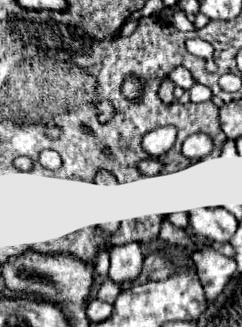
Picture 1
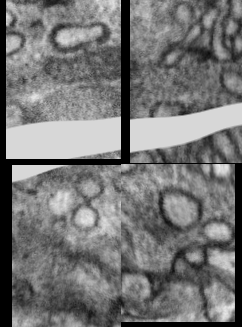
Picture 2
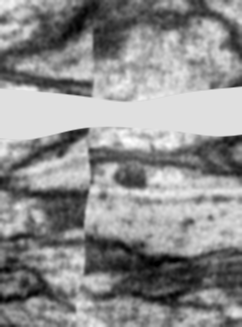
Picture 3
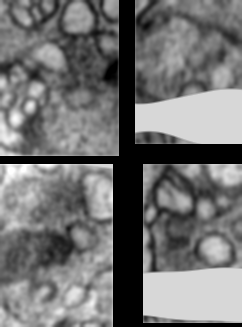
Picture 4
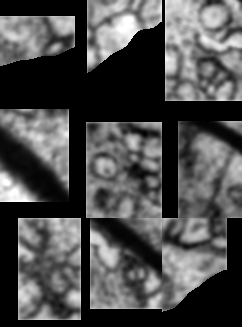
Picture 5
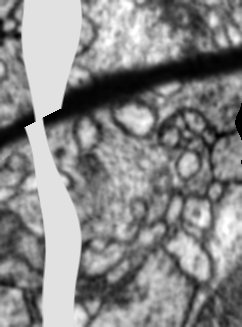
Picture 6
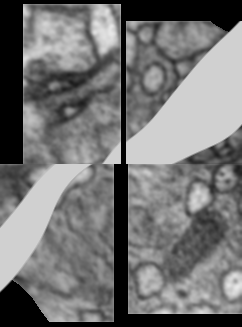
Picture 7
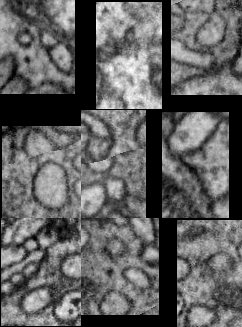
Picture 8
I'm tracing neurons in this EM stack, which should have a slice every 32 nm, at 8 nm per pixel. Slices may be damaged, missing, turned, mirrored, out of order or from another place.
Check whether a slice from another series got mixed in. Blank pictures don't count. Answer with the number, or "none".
3

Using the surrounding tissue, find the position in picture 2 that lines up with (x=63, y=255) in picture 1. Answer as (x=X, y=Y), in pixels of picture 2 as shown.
(x=91, y=265)

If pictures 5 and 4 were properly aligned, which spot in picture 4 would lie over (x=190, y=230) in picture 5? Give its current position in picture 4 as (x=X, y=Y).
(x=172, y=194)

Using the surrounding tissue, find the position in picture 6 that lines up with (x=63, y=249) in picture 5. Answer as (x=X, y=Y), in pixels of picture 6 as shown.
(x=128, y=226)

